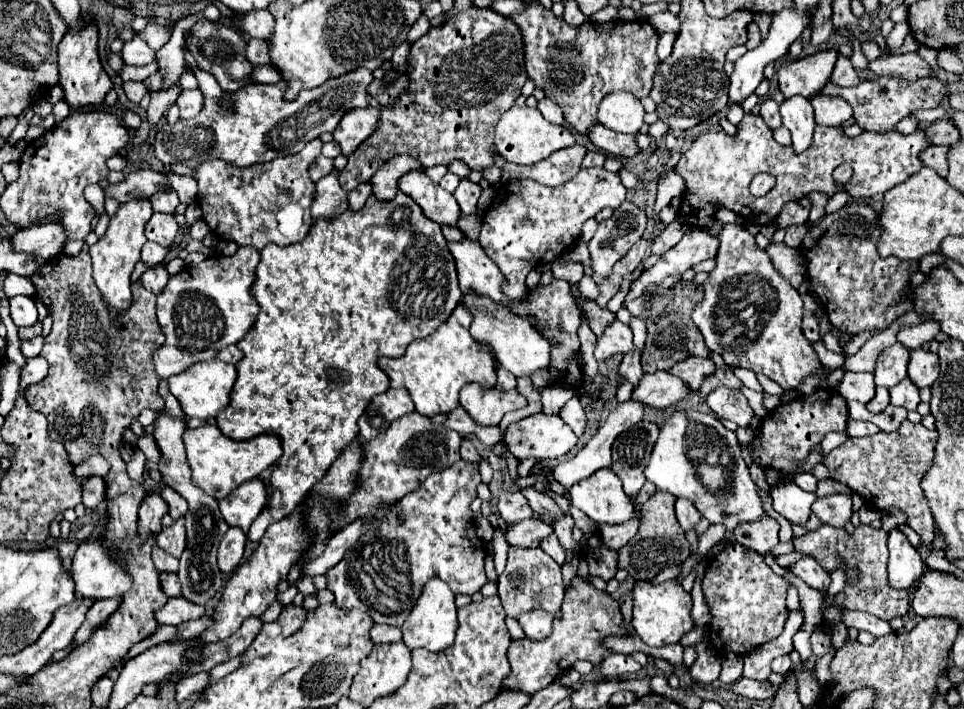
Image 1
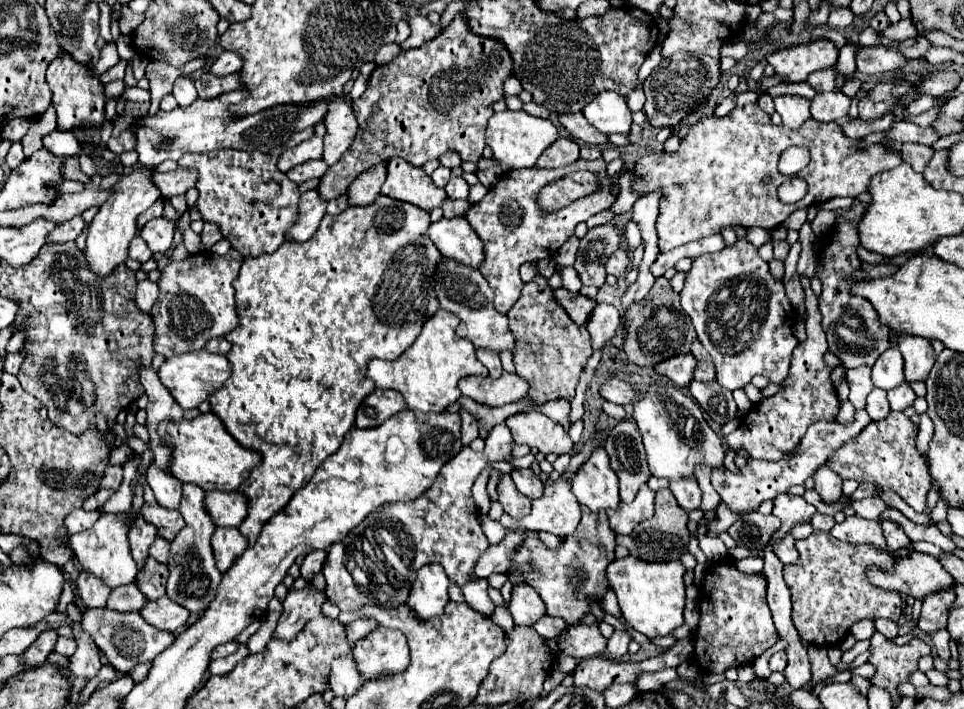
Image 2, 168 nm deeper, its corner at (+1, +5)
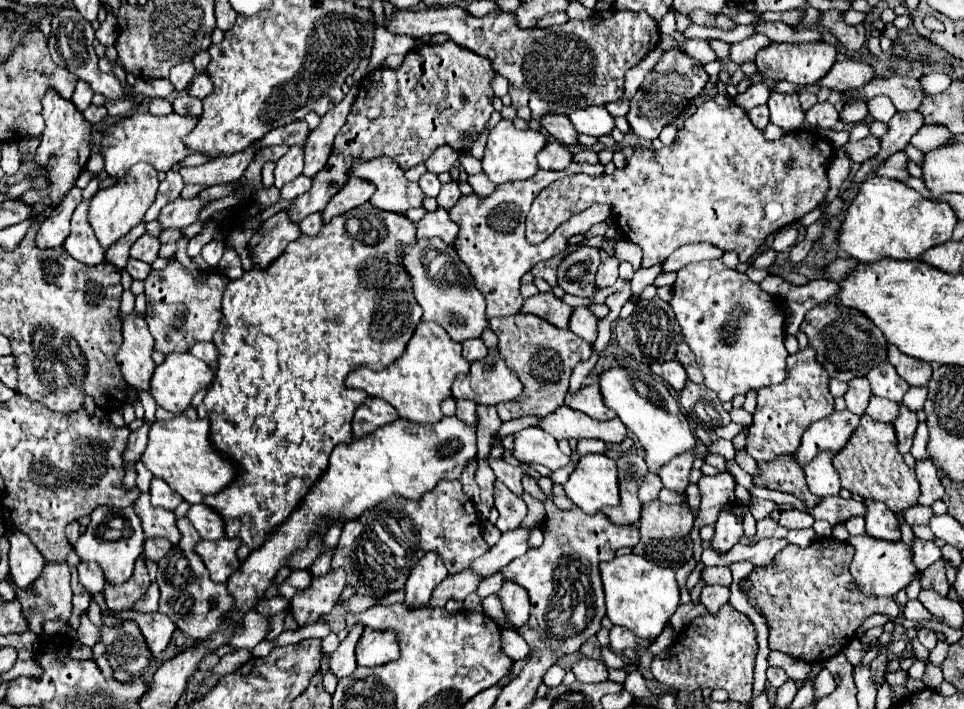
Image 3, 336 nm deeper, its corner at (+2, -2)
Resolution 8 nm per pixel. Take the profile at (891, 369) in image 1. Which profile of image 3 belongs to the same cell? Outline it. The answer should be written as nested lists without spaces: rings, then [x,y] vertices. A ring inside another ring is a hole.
[[[883,362],[881,366],[869,370],[867,380],[871,382],[871,392],[875,396],[881,396],[893,402],[901,402],[905,392],[909,390],[909,384],[897,374],[893,364],[889,362]]]

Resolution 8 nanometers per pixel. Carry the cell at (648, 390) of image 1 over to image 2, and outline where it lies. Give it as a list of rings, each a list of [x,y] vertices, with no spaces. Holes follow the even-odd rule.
[[[606,379],[602,385],[600,385],[600,397],[604,397],[606,401],[610,403],[616,403],[616,405],[632,405],[636,399],[638,399],[638,393],[632,385],[620,381],[620,379]]]

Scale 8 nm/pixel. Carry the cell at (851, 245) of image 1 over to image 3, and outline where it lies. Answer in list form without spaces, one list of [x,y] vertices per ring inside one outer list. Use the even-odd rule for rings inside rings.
[[[823,302],[807,312],[801,330],[807,334],[809,344],[817,350],[817,360],[831,378],[849,382],[857,376],[867,376],[871,368],[887,360],[887,342],[881,330],[877,330],[877,326],[859,310]]]

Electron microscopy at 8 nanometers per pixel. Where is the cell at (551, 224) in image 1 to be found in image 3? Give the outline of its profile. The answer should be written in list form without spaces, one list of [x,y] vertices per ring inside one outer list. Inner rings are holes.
[[[573,162],[561,172],[539,170],[533,178],[499,184],[497,190],[487,198],[477,196],[477,194],[461,196],[459,202],[453,208],[449,208],[451,220],[461,228],[459,230],[459,240],[457,240],[457,254],[465,262],[465,266],[471,270],[471,274],[475,278],[475,286],[481,290],[481,294],[487,300],[487,318],[519,314],[519,310],[523,306],[523,296],[519,292],[521,276],[525,272],[529,272],[535,264],[539,264],[543,260],[549,260],[557,254],[563,254],[565,248],[569,246],[571,236],[587,234],[591,226],[603,222],[607,218],[607,214],[609,214],[607,206],[593,206],[593,208],[587,208],[585,212],[575,214],[569,220],[565,220],[541,244],[529,244],[527,242],[527,238],[525,238],[525,216],[529,212],[529,206],[531,206],[533,198],[545,186],[549,186],[553,180],[559,180],[563,176],[571,176],[575,172],[601,176],[601,174],[605,174],[605,166],[603,164],[591,166],[591,164]]]

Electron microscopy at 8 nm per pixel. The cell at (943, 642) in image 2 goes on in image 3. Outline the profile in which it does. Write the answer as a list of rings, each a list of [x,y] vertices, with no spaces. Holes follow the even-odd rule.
[[[919,628],[917,630],[917,640],[927,648],[927,650],[933,650],[935,646],[937,646],[937,634],[933,632],[933,630],[929,630],[929,628]]]

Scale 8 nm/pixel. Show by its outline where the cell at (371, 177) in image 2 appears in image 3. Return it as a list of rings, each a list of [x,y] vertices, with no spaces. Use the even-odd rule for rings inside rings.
[[[349,178],[345,188],[341,188],[341,192],[337,196],[333,196],[333,200],[327,204],[327,208],[323,210],[323,220],[329,222],[335,216],[341,216],[365,202],[369,202],[369,196],[373,196],[375,186],[369,180],[363,178]]]

